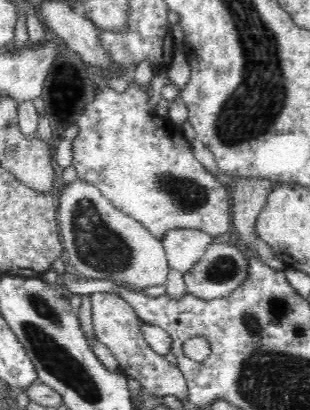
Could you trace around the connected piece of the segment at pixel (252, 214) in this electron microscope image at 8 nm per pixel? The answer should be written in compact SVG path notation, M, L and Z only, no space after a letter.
M236 178L232 183L232 215L234 229L255 256L267 262L272 269L283 270L286 265L268 243L256 236L256 222L265 207L269 191L274 186L265 178Z

